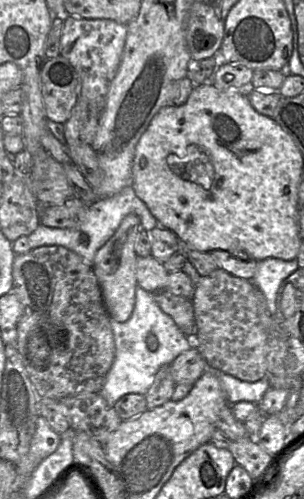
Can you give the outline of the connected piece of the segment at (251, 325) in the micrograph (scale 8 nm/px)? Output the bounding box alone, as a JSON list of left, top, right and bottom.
[192,268,267,382]

